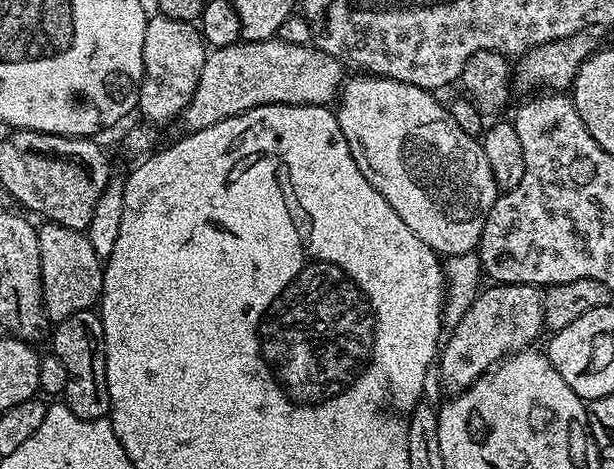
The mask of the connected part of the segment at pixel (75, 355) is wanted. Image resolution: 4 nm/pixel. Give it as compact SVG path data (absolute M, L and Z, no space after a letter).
M91 309L72 313L52 331L54 347L52 354L64 361L64 369L68 369L68 385L64 402L66 406L81 419L104 419L110 413L110 394L106 380L106 350L104 349L104 325L101 314Z

